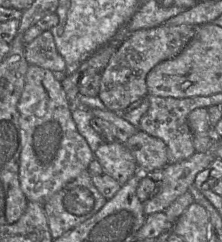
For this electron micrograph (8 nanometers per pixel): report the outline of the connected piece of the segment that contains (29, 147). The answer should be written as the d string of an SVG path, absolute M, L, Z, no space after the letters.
M29 65L18 111L22 130L20 186L28 201L44 205L67 183L87 170L95 155L77 129L61 79L54 72Z

